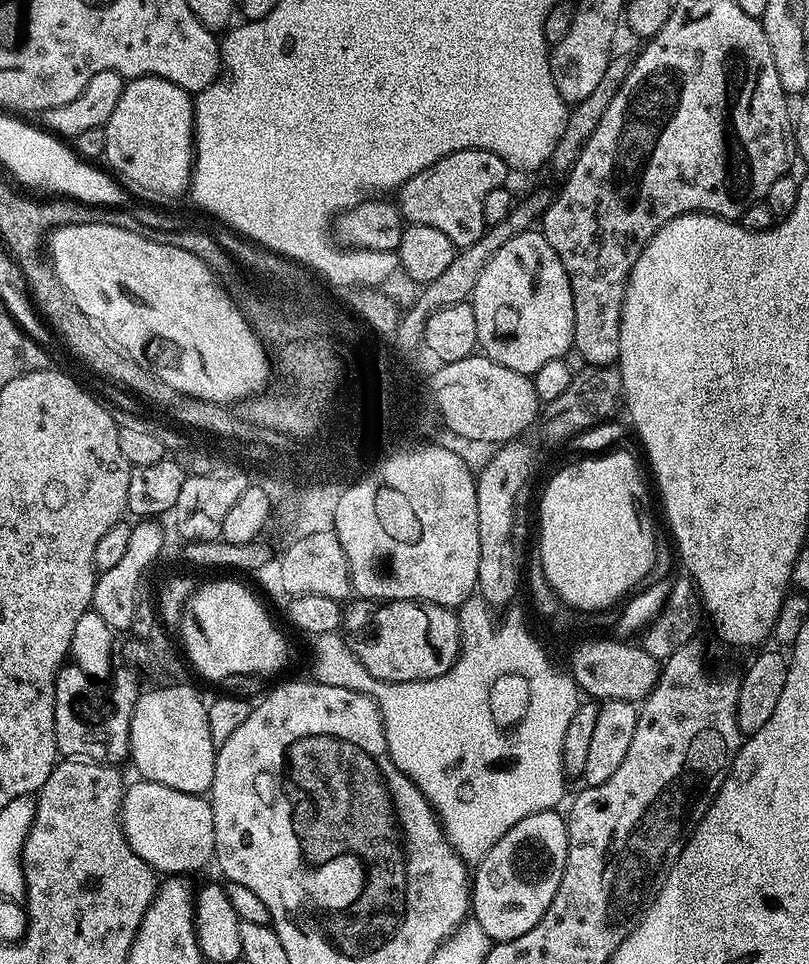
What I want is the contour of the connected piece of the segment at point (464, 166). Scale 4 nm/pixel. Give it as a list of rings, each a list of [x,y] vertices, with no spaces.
[[[467,148],[451,152],[446,158],[434,162],[434,166],[426,166],[422,174],[414,174],[414,178],[400,185],[400,215],[408,224],[434,226],[434,230],[442,230],[442,234],[446,234],[457,249],[465,248],[482,238],[486,230],[482,218],[486,194],[505,187],[509,183],[508,175],[508,163],[498,158],[498,154],[490,154],[490,150]]]

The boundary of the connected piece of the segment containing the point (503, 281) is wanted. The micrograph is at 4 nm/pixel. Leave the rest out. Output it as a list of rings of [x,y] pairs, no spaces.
[[[529,230],[510,238],[494,258],[478,274],[478,286],[474,286],[470,297],[474,310],[474,318],[478,326],[476,343],[483,355],[489,356],[502,366],[510,366],[510,370],[518,370],[523,376],[531,377],[546,362],[563,360],[574,348],[574,294],[570,290],[570,278],[566,274],[566,266],[554,254],[554,246],[546,242],[543,234]]]

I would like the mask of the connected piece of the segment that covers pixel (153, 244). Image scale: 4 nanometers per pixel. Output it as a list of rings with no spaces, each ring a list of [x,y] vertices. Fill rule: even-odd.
[[[67,224],[61,228],[54,228],[46,237],[46,255],[52,265],[55,279],[65,288],[67,299],[72,301],[82,314],[90,317],[94,323],[100,325],[100,329],[108,335],[113,344],[124,353],[125,357],[138,362],[142,367],[148,369],[167,388],[173,388],[181,397],[192,397],[200,401],[208,401],[218,405],[230,405],[233,402],[246,401],[263,393],[268,384],[268,368],[270,370],[270,359],[262,342],[255,336],[254,330],[246,322],[232,297],[228,295],[225,288],[217,283],[216,276],[206,265],[199,261],[189,250],[182,250],[171,242],[160,243],[153,240],[151,235],[144,232],[131,232],[121,230],[118,226],[106,226],[105,224]]]

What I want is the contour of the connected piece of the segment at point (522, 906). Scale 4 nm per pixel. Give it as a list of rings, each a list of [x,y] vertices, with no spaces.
[[[559,811],[539,812],[530,814],[530,818],[522,818],[494,846],[490,846],[490,854],[482,858],[475,865],[474,875],[470,880],[470,912],[486,930],[489,941],[517,940],[522,938],[546,914],[550,902],[554,902],[554,894],[558,894],[558,882],[562,882],[562,874],[566,870],[566,850],[568,849],[568,826],[563,815]]]

